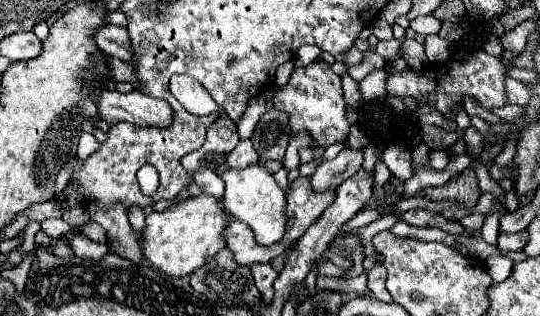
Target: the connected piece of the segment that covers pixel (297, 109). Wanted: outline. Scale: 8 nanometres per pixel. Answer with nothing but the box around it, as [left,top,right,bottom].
[271,62,349,148]

